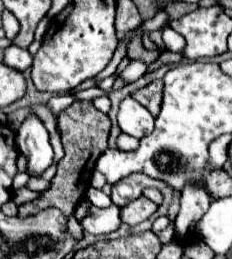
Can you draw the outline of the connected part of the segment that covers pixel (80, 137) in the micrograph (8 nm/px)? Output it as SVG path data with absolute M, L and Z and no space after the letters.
M76 101L74 105L70 105L68 109L64 109L60 113L60 133L62 133L62 145L64 145L66 155L58 163L58 173L52 179L52 187L48 191L44 191L40 199L20 205L20 213L18 215L20 217L30 217L30 215L36 215L38 211L48 209L48 207L62 209L68 215L68 231L70 231L70 235L82 237L82 227L74 219L74 209L80 203L80 199L86 195L86 189L90 185L90 177L92 177L96 159L108 147L110 119L108 119L108 115L100 113L92 105L92 101Z

